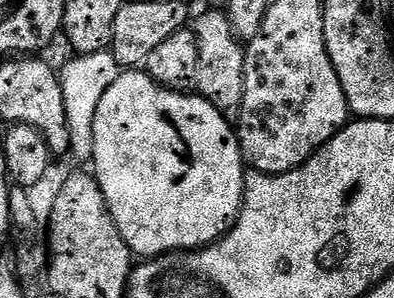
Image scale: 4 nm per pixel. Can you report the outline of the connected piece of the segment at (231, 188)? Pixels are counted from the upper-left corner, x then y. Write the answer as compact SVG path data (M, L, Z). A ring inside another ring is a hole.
M122 71L119 72L116 83L104 91L104 99L100 99L100 107L96 107L96 119L94 120L94 156L93 176L98 179L98 186L106 200L108 211L124 239L124 243L130 248L131 254L139 258L149 259L160 257L164 253L181 253L183 249L204 249L207 245L213 245L219 239L230 232L236 223L238 214L242 211L242 194L246 187L246 173L242 159L242 148L238 142L238 134L235 126L230 125L231 118L222 110L217 109L207 97L195 95L190 91L167 89L154 80L145 71Z

